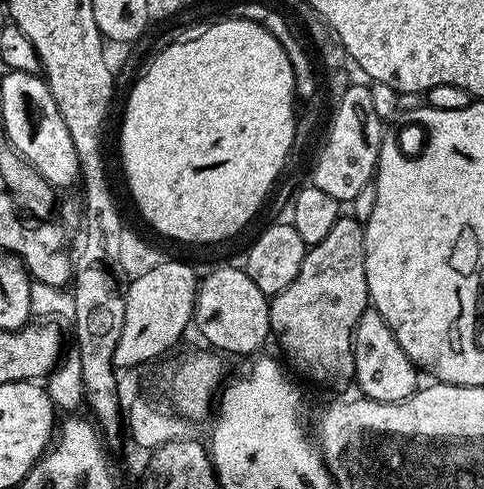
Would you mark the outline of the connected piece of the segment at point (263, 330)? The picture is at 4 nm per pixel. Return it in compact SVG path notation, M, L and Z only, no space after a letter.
M221 265L213 269L209 274L200 278L197 287L197 302L193 308L195 329L205 336L206 346L225 353L249 353L256 354L265 345L265 340L270 340L269 332L269 302L270 298L245 274L244 268L233 265Z

